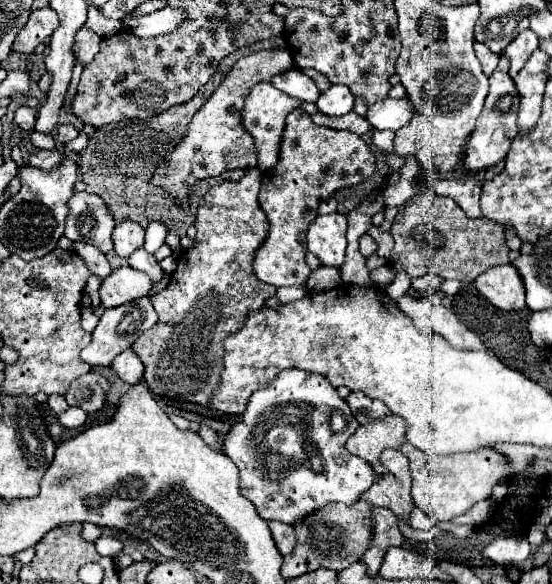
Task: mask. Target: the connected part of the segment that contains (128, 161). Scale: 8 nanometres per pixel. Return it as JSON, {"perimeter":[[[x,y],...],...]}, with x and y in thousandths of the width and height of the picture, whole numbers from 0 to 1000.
{"perimeter":[[[438,82],[420,89],[417,96],[409,96],[399,106],[388,134],[380,134],[348,171],[312,182],[301,192],[293,192],[279,202],[268,202],[268,205],[225,205],[214,212],[196,212],[188,219],[181,219],[174,226],[174,233],[167,233],[159,240],[159,253],[141,260],[138,277],[141,277],[145,305],[156,315],[156,329],[178,332],[199,356],[210,380],[243,377],[257,390],[264,390],[268,380],[286,377],[286,380],[301,384],[304,397],[315,397],[319,404],[330,408],[337,401],[337,394],[351,384],[359,342],[373,332],[373,325],[391,315],[413,312],[413,308],[435,308],[442,301],[442,291],[413,291],[413,295],[399,298],[395,305],[373,305],[373,308],[355,312],[355,318],[348,322],[348,332],[341,336],[341,349],[344,349],[341,360],[326,360],[326,353],[319,353],[319,346],[312,346],[312,339],[297,339],[297,332],[290,332],[290,325],[283,325],[283,318],[275,318],[275,312],[272,312],[275,298],[283,295],[283,284],[290,284],[290,277],[297,277],[304,257],[312,257],[312,250],[319,243],[333,240],[333,229],[341,229],[341,212],[344,212],[348,199],[384,164],[395,140],[406,137],[406,130],[417,123],[417,116],[424,113],[424,106],[435,96],[442,96]]]}

